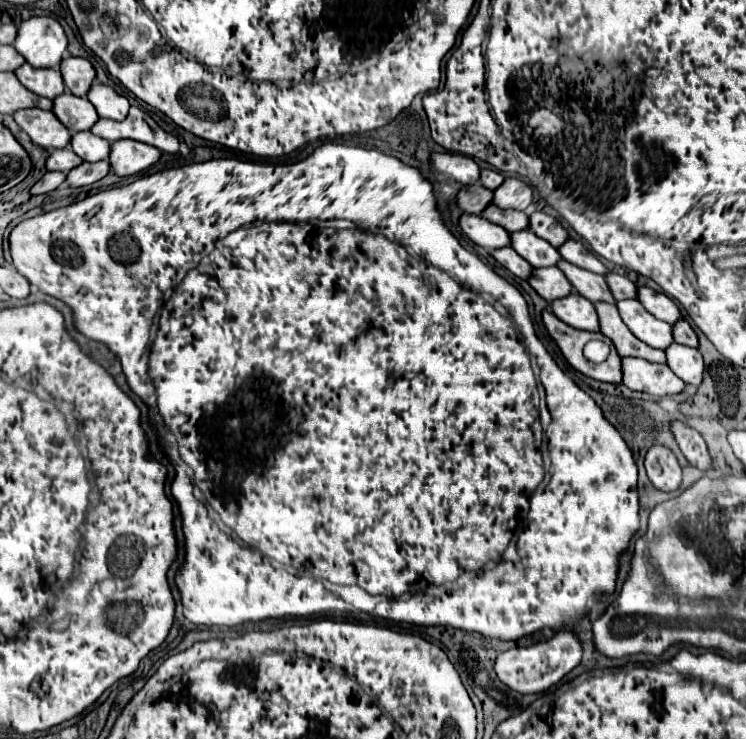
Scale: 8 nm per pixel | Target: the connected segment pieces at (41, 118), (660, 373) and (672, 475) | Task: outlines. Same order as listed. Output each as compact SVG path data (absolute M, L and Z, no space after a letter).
M26 108L14 114L16 124L30 136L30 140L42 148L66 148L70 132L60 120L46 110Z
M622 358L622 384L654 396L678 394L684 388L684 382L666 364L640 358Z
M654 444L644 458L644 466L648 472L650 482L658 488L658 490L666 490L672 492L680 486L682 482L682 470L680 464L676 460L676 456L672 454L670 448Z

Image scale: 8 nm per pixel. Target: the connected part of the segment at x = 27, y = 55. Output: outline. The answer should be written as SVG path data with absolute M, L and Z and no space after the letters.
M32 16L18 28L14 48L30 66L56 68L66 52L64 28L50 16Z

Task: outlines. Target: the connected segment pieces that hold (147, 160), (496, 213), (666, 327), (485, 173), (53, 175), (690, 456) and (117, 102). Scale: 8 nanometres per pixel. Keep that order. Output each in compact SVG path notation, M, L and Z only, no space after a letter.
M116 140L110 150L110 166L116 176L132 176L156 164L160 150L138 140Z
M496 204L486 206L486 210L482 212L482 216L498 226L502 226L508 232L516 232L516 230L524 230L528 228L528 214L526 212L518 212L518 210L502 210Z
M620 300L616 302L618 312L630 332L654 348L668 348L672 344L672 326L654 318L638 300Z
M484 168L484 170L480 170L480 182L482 182L482 186L486 186L490 190L496 190L496 186L500 186L500 182L504 182L504 176L496 170Z
M46 172L34 186L32 186L32 194L46 194L46 192L52 192L56 190L62 182L66 180L66 174L62 172Z
M674 420L670 424L670 430L672 430L682 454L686 456L686 460L700 470L708 470L710 468L710 456L708 456L704 438L694 428L684 424L682 420Z
M94 82L88 90L88 100L96 108L100 118L112 118L112 120L124 120L128 114L128 100L120 96L114 88Z

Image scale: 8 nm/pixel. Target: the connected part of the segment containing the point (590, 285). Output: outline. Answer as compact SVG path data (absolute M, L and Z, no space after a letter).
M560 260L556 266L564 272L568 282L572 284L572 288L578 294L582 294L584 298L588 298L590 302L598 302L598 300L614 302L614 298L612 298L612 294L608 290L608 284L604 282L604 276L588 272L584 268L576 268L574 264L570 264L566 260Z

